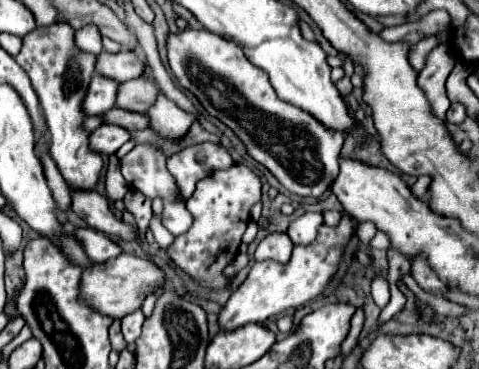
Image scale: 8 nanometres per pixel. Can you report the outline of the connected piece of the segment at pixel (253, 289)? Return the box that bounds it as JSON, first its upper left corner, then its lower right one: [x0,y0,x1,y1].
[220,215,352,331]

